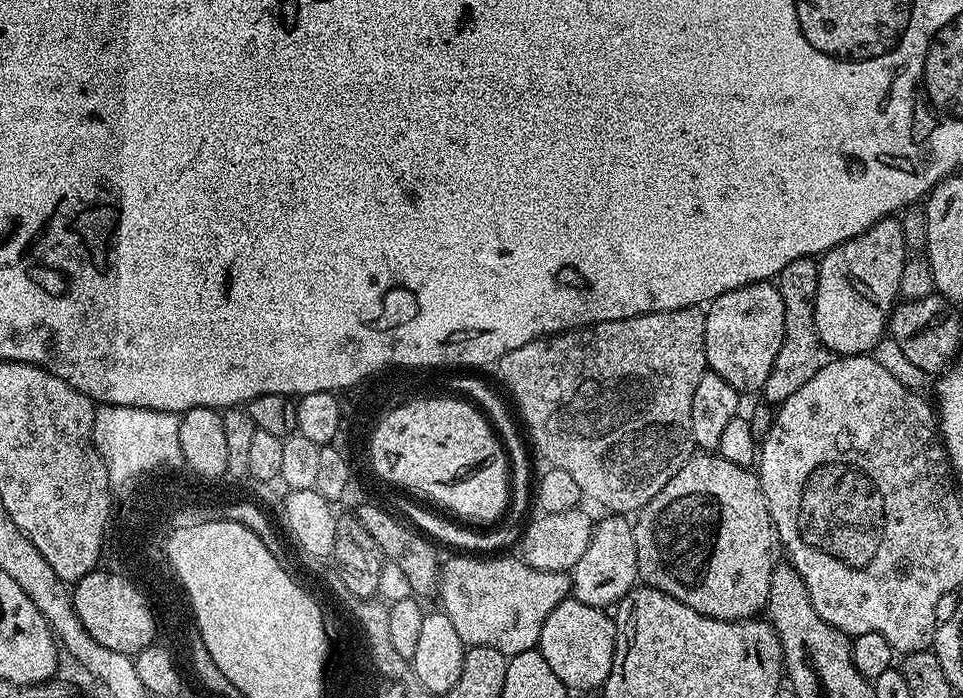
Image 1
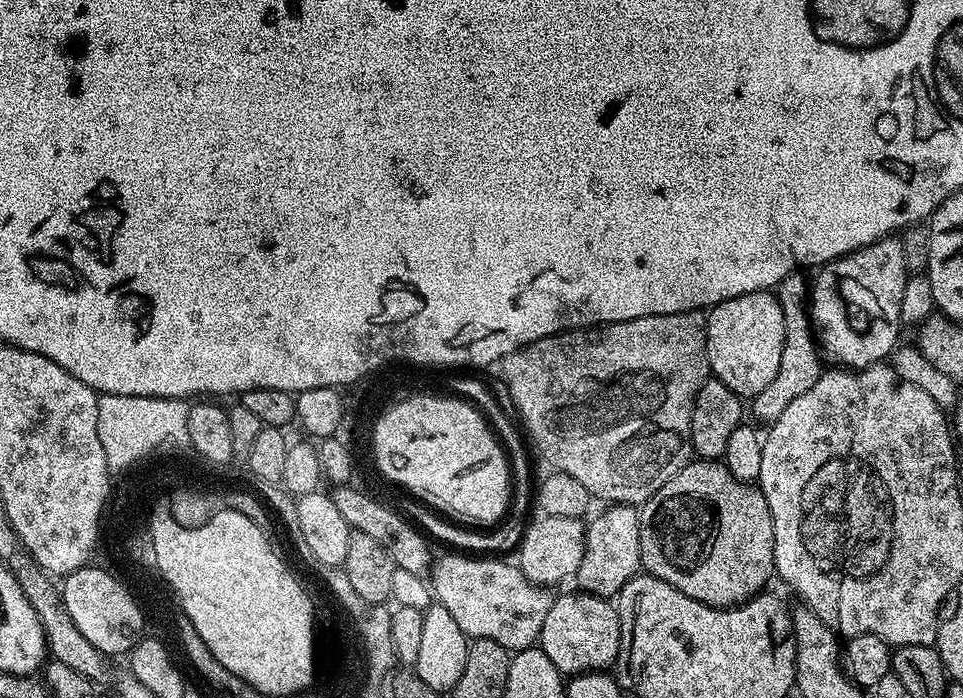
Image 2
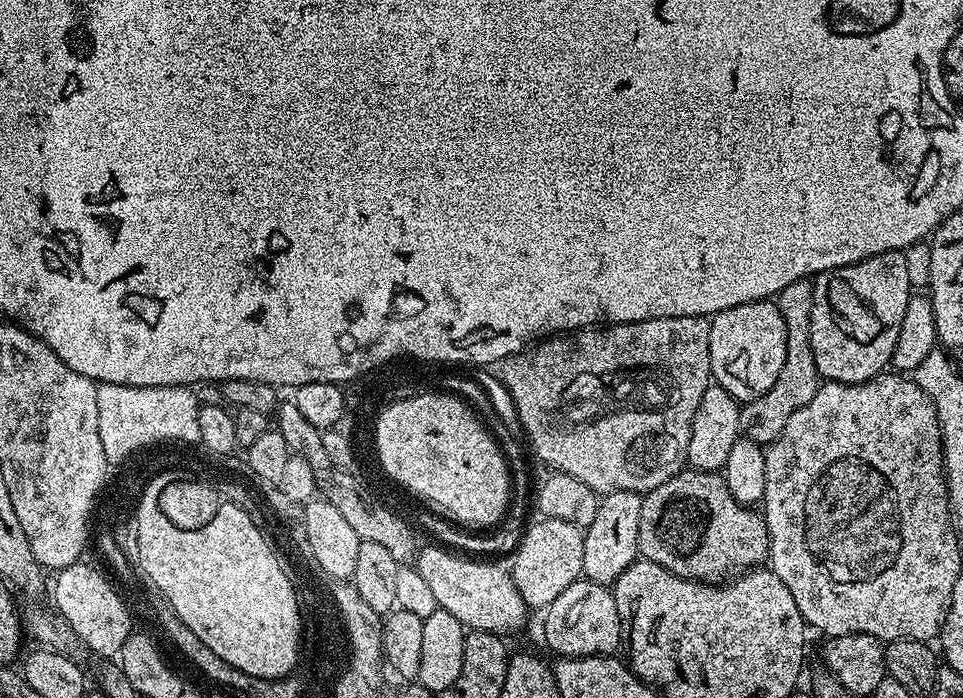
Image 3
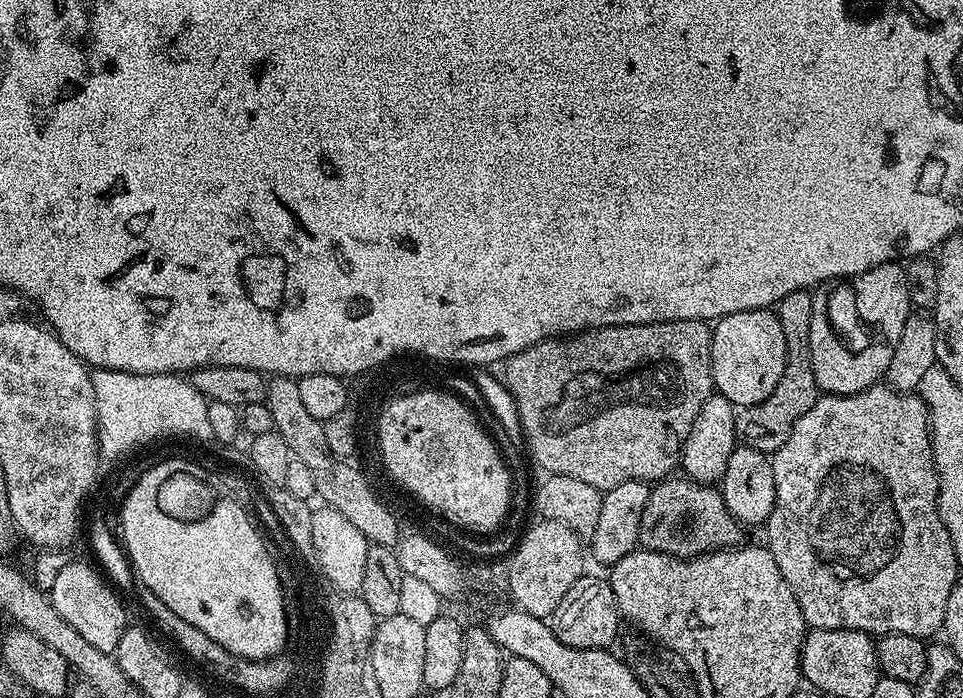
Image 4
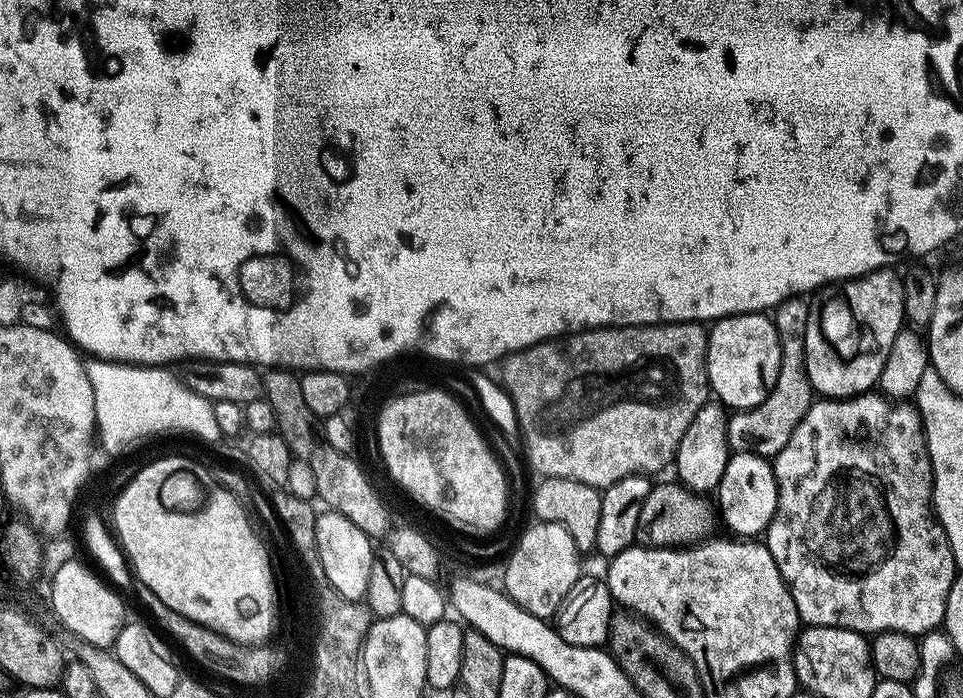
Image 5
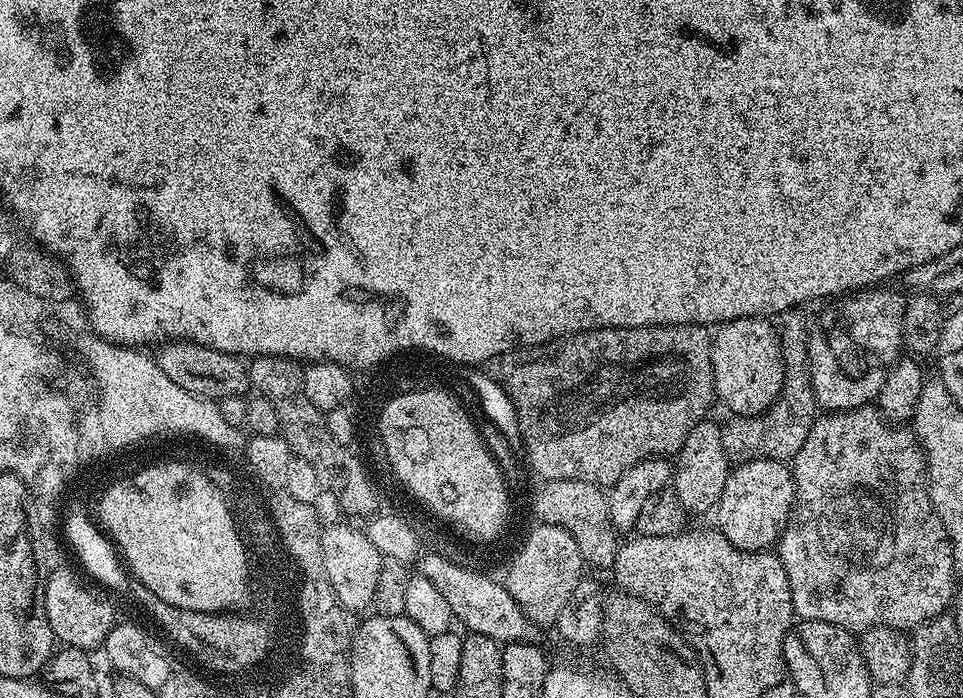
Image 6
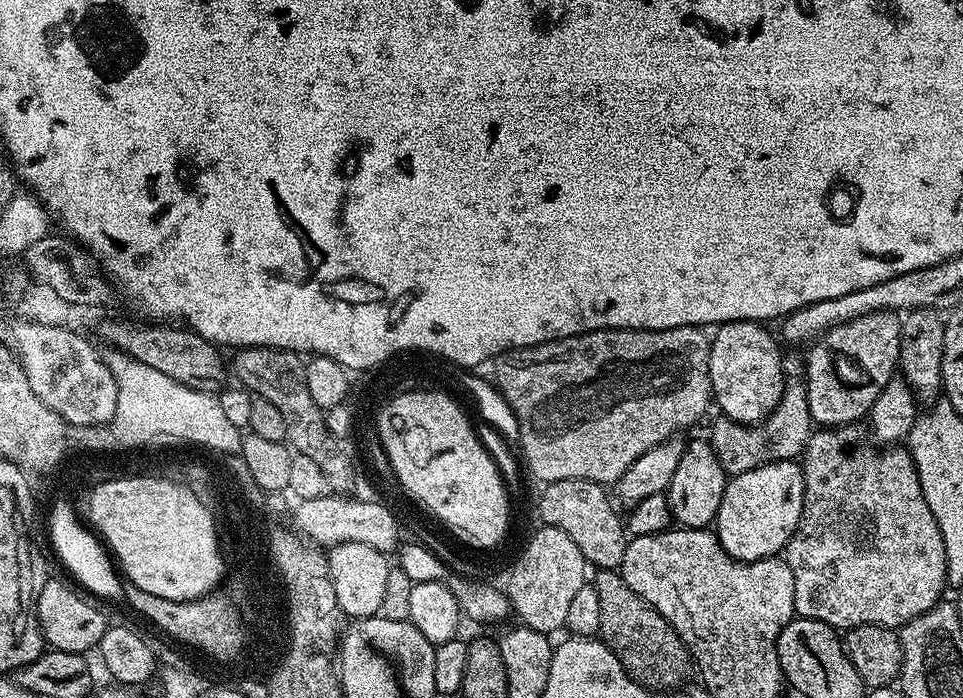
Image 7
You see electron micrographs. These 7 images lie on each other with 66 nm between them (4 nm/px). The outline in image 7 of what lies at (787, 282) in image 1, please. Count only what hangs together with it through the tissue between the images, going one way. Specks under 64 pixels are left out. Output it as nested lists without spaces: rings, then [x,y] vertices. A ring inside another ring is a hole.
[[[785,390],[778,406],[767,420],[759,424],[737,424],[727,418],[719,418],[712,424],[710,443],[722,462],[729,477],[754,470],[763,464],[773,464],[779,460],[796,460],[803,457],[808,441],[812,439],[814,425],[808,409],[807,391]]]

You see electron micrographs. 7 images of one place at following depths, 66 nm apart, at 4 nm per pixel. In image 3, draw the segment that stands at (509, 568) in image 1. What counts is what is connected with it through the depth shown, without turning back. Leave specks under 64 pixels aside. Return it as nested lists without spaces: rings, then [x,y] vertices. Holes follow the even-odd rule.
[[[421,547],[414,557],[414,567],[422,576],[423,581],[430,586],[439,607],[450,610],[450,614],[454,614],[454,618],[458,618],[458,622],[462,622],[465,629],[473,632],[489,632],[495,636],[508,638],[511,637],[511,632],[518,631],[527,622],[528,615],[530,615],[529,606],[522,598],[522,594],[518,594],[518,586],[514,586],[511,571],[507,567],[499,568],[496,564],[479,564],[481,562],[479,559],[469,558],[464,554],[455,556],[457,553],[447,547],[435,547]]]

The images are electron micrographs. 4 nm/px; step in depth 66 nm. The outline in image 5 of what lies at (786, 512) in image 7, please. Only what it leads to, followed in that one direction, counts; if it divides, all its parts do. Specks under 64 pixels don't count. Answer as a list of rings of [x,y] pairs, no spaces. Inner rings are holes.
[[[732,452],[726,462],[726,474],[722,474],[722,482],[714,493],[718,512],[724,515],[724,524],[729,533],[740,538],[756,538],[767,533],[780,498],[780,490],[772,464],[763,456]],[[720,503],[720,508],[719,504]]]

